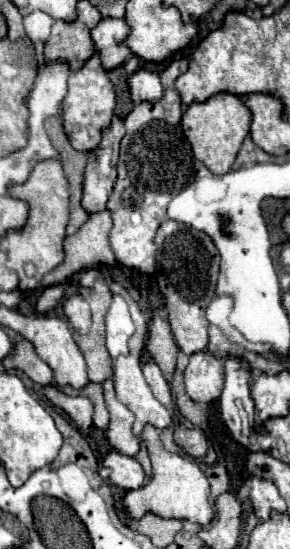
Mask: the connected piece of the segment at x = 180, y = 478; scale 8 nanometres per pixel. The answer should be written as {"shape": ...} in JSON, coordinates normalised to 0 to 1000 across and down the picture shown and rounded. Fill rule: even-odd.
{"shape":[[[500,776],[486,798],[500,801],[507,820],[514,820],[514,834],[528,845],[528,871],[507,885],[438,896],[438,903],[424,911],[431,929],[452,936],[452,944],[472,944],[472,947],[486,940],[500,940],[507,933],[528,933],[555,944],[659,947],[693,958],[714,958],[741,944],[741,933],[721,918],[721,874],[707,871],[686,845],[652,834],[631,834],[617,827],[576,823],[548,801],[548,783],[528,776]]]}

